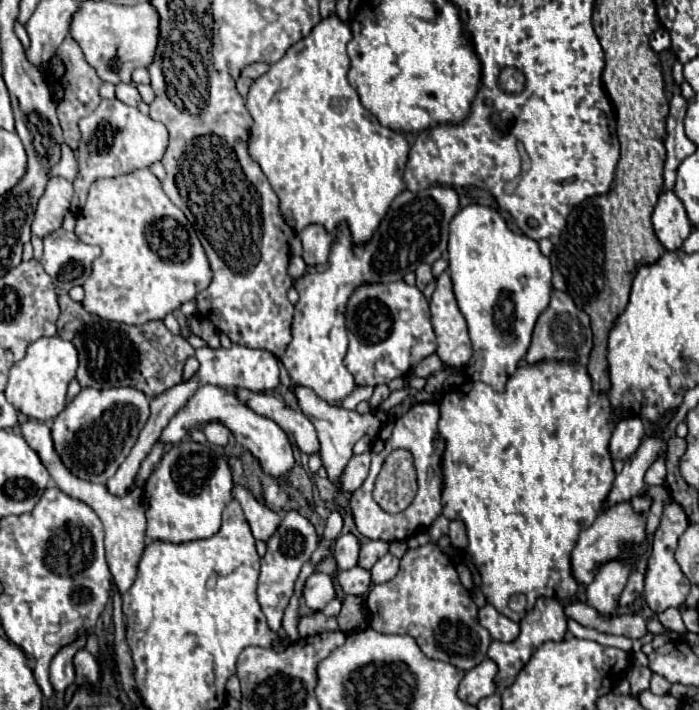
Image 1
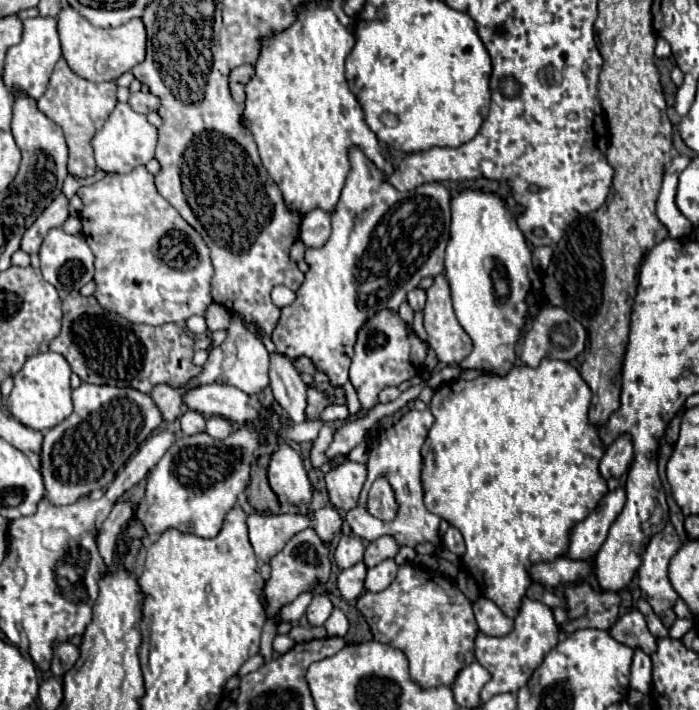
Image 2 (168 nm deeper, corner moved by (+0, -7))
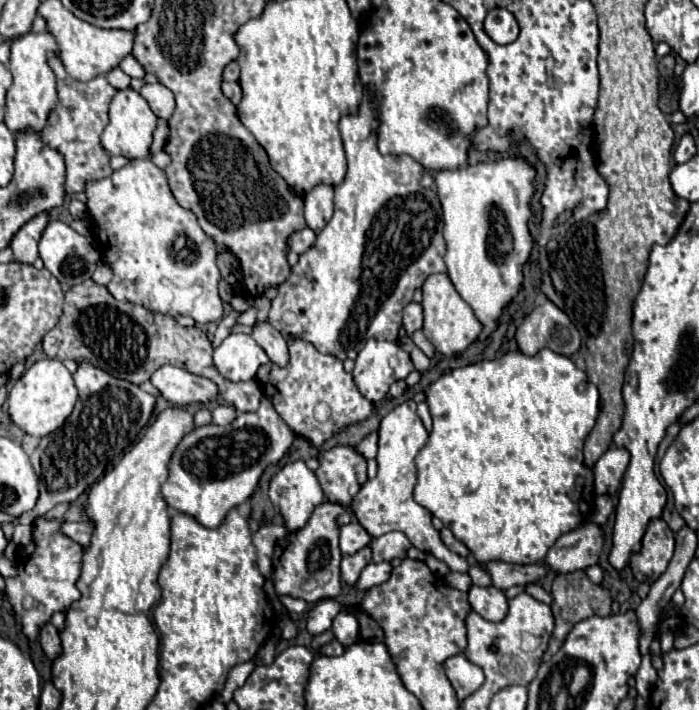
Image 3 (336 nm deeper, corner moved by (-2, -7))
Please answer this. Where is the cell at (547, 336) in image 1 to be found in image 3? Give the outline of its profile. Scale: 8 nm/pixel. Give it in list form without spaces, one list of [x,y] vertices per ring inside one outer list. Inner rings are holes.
[[[545,298],[523,318],[515,332],[515,340],[519,350],[529,356],[537,354],[541,348],[571,356],[581,344],[579,332],[569,316]]]

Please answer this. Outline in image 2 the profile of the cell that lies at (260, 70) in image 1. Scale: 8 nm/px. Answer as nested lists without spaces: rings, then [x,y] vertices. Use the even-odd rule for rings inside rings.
[[[245,64],[245,66],[237,66],[237,68],[231,72],[231,80],[233,80],[233,82],[241,82],[241,84],[247,84],[251,78],[253,78],[253,66],[251,66],[251,64]]]

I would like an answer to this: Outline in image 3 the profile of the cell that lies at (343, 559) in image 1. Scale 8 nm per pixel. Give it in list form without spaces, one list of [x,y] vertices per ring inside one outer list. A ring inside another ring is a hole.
[[[353,520],[351,524],[341,526],[339,542],[341,542],[341,552],[347,556],[347,554],[355,554],[363,546],[367,546],[371,542],[371,536],[357,520]]]

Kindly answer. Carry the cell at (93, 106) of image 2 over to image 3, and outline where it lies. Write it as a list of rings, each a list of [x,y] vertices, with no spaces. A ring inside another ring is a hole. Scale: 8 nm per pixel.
[[[51,56],[51,60],[47,60],[49,68],[55,72],[57,78],[57,92],[59,92],[59,104],[57,108],[51,112],[47,126],[43,128],[41,136],[43,142],[49,148],[55,148],[67,166],[67,182],[65,188],[69,194],[73,192],[83,192],[85,184],[89,180],[99,180],[99,178],[107,178],[113,174],[111,166],[109,166],[109,158],[107,152],[103,152],[101,146],[101,130],[107,126],[109,122],[109,102],[115,96],[115,88],[105,80],[105,76],[97,76],[89,82],[79,82],[79,80],[69,80],[63,64],[59,62],[57,56]]]

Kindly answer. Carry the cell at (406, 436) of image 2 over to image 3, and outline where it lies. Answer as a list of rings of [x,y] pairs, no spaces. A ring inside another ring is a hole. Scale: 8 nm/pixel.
[[[407,400],[393,408],[383,420],[379,428],[379,454],[377,454],[377,476],[369,480],[359,494],[351,502],[351,510],[355,512],[359,524],[373,536],[381,536],[391,530],[401,530],[409,542],[425,552],[435,556],[437,560],[445,562],[453,572],[467,572],[469,560],[453,554],[439,538],[439,532],[431,526],[431,512],[427,512],[423,506],[419,506],[413,500],[413,486],[417,480],[417,468],[415,468],[415,456],[417,452],[427,444],[427,430],[421,422],[421,418],[415,412],[415,402]]]

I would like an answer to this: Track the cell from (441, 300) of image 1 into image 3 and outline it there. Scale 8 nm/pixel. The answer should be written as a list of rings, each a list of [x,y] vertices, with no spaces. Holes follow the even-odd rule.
[[[431,274],[425,284],[423,284],[423,314],[425,314],[425,324],[423,324],[423,334],[425,338],[445,356],[453,356],[463,352],[469,344],[473,344],[481,332],[481,324],[475,318],[471,306],[459,296],[455,290],[451,278],[447,274]]]

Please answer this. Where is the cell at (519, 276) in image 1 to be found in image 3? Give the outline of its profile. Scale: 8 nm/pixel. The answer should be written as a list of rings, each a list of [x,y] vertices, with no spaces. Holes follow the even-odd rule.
[[[515,156],[435,174],[435,192],[445,222],[445,264],[457,292],[473,308],[475,318],[483,326],[481,340],[497,328],[505,306],[521,290],[523,264],[533,248],[529,202],[535,196],[535,174],[537,170],[531,162]]]

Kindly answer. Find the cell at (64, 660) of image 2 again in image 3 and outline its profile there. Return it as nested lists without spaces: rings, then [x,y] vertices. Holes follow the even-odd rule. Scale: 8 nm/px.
[[[51,622],[43,624],[43,628],[41,628],[41,632],[39,632],[39,642],[41,642],[43,652],[45,652],[51,660],[61,652],[61,638],[59,638],[57,628],[55,628]]]

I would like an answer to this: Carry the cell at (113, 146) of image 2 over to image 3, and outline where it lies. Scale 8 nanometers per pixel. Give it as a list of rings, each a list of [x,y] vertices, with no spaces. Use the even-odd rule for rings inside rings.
[[[127,86],[123,90],[117,90],[109,104],[109,124],[101,134],[101,144],[111,156],[121,154],[133,160],[147,158],[155,126],[157,126],[157,116],[151,112],[149,104],[143,100],[143,96],[139,96],[137,90],[131,90],[131,86]]]

